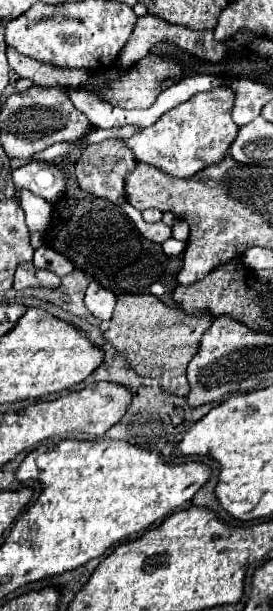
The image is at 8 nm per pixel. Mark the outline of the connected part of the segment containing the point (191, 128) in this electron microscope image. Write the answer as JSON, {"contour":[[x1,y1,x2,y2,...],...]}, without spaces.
{"contour":[[221,85,211,91,197,93,189,101,163,113,155,125,143,127,123,141,139,161,159,167,175,177,193,177,205,165,221,161,235,141,239,127,231,119,231,105,233,91]]}

